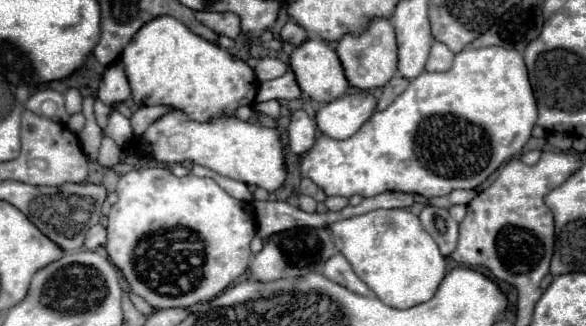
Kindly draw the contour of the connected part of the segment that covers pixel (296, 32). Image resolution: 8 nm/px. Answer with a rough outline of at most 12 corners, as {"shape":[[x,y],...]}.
{"shape":[[287,21],[281,39],[291,45],[301,45],[307,31],[295,21]]}

